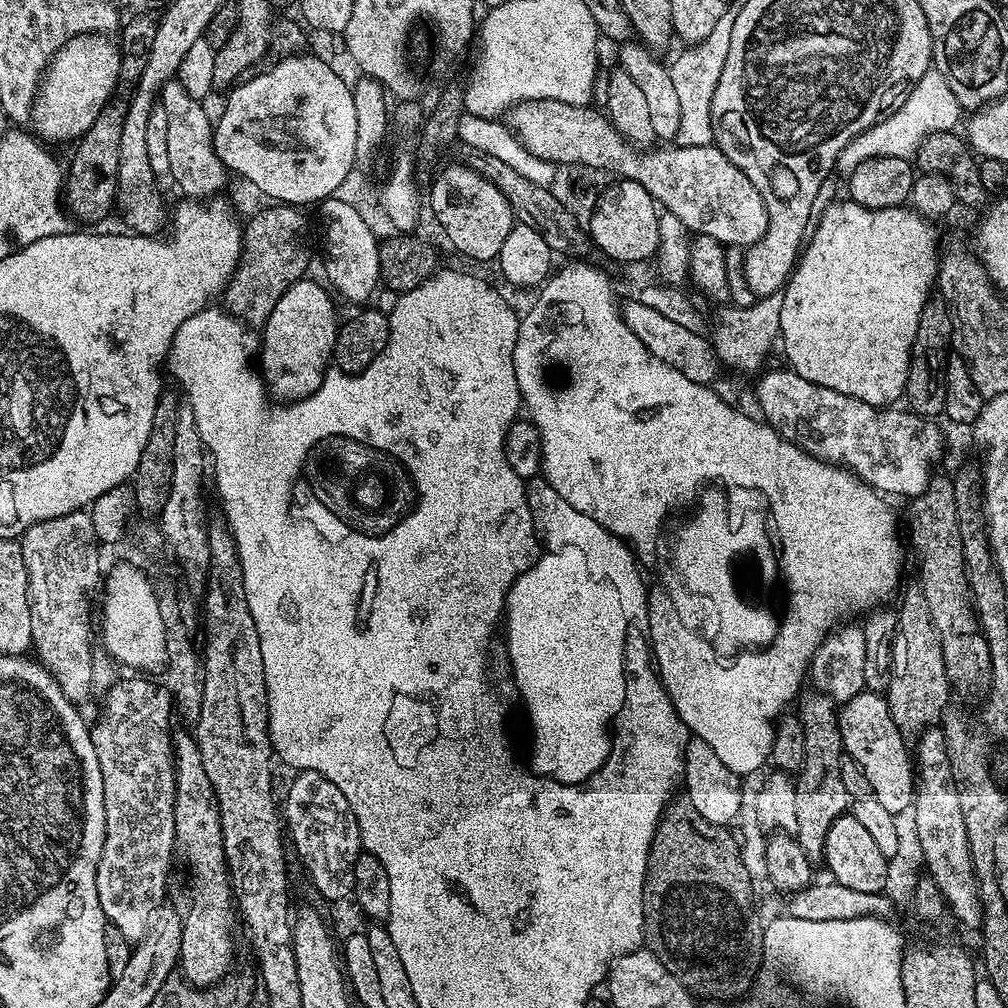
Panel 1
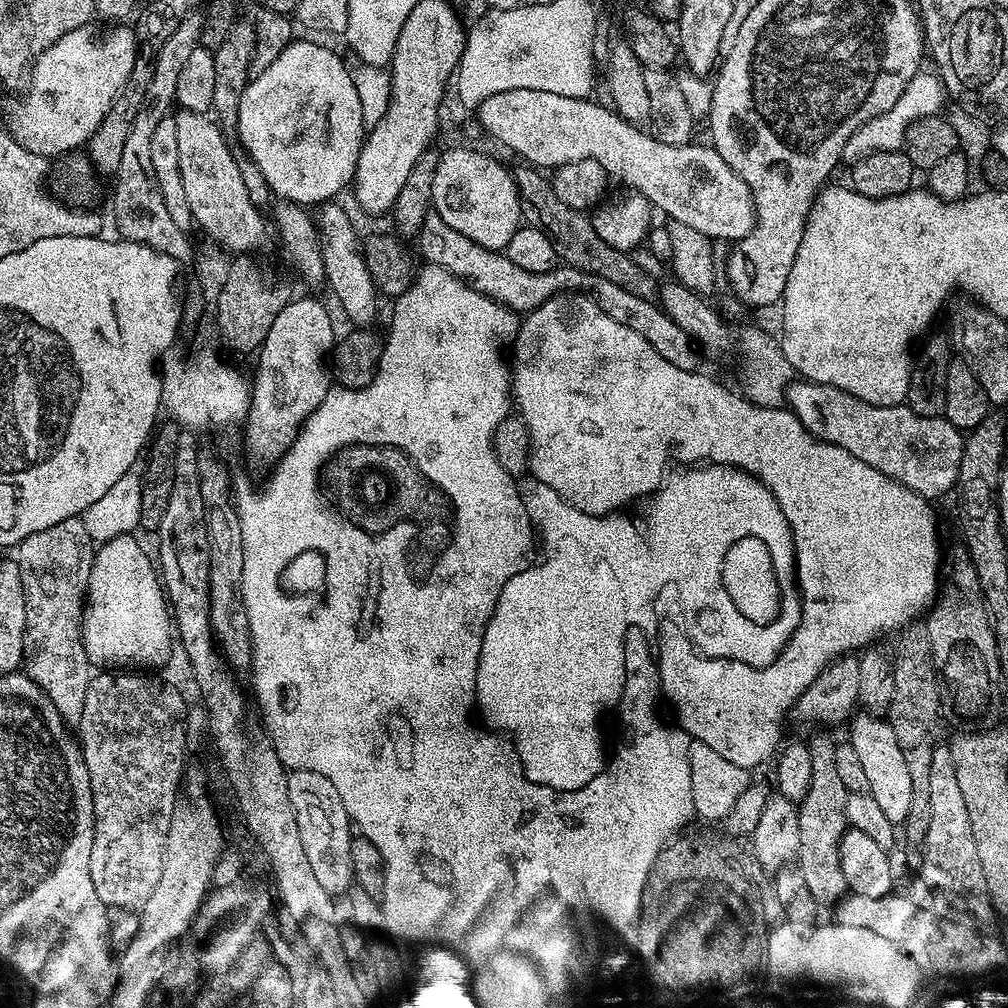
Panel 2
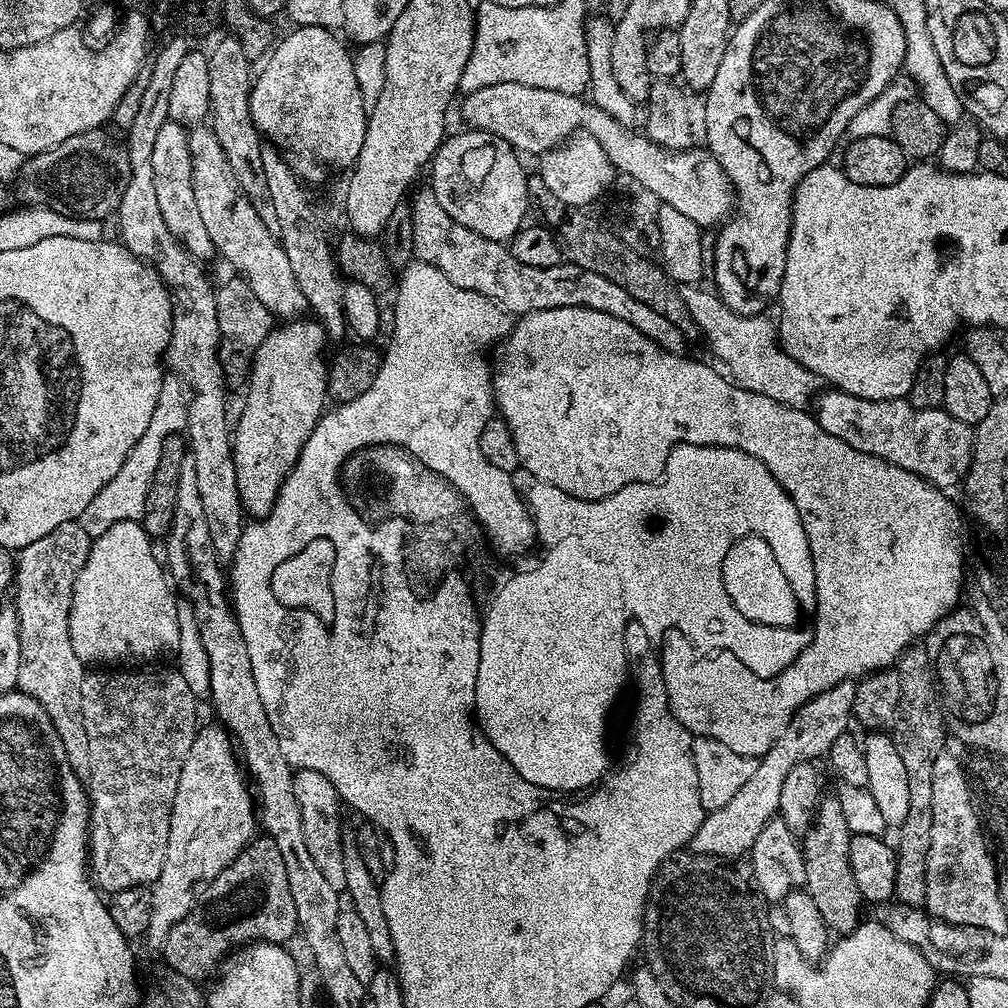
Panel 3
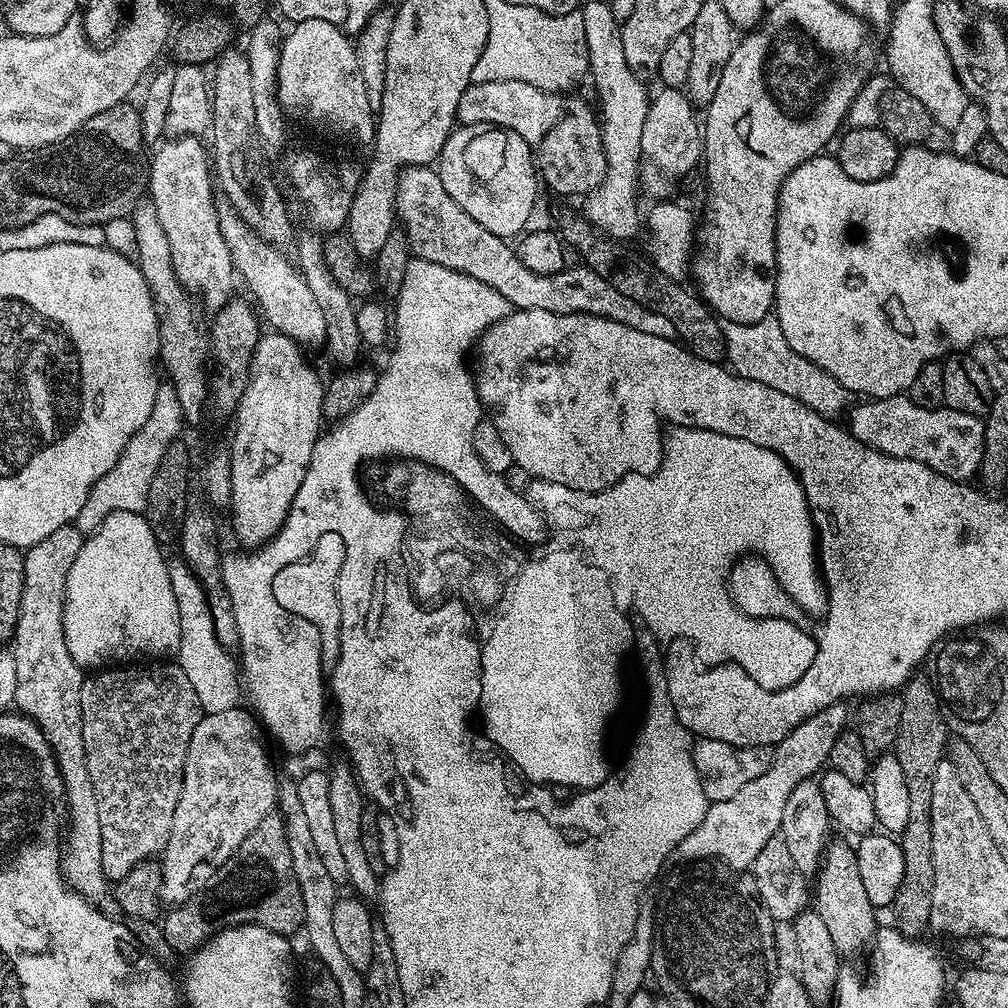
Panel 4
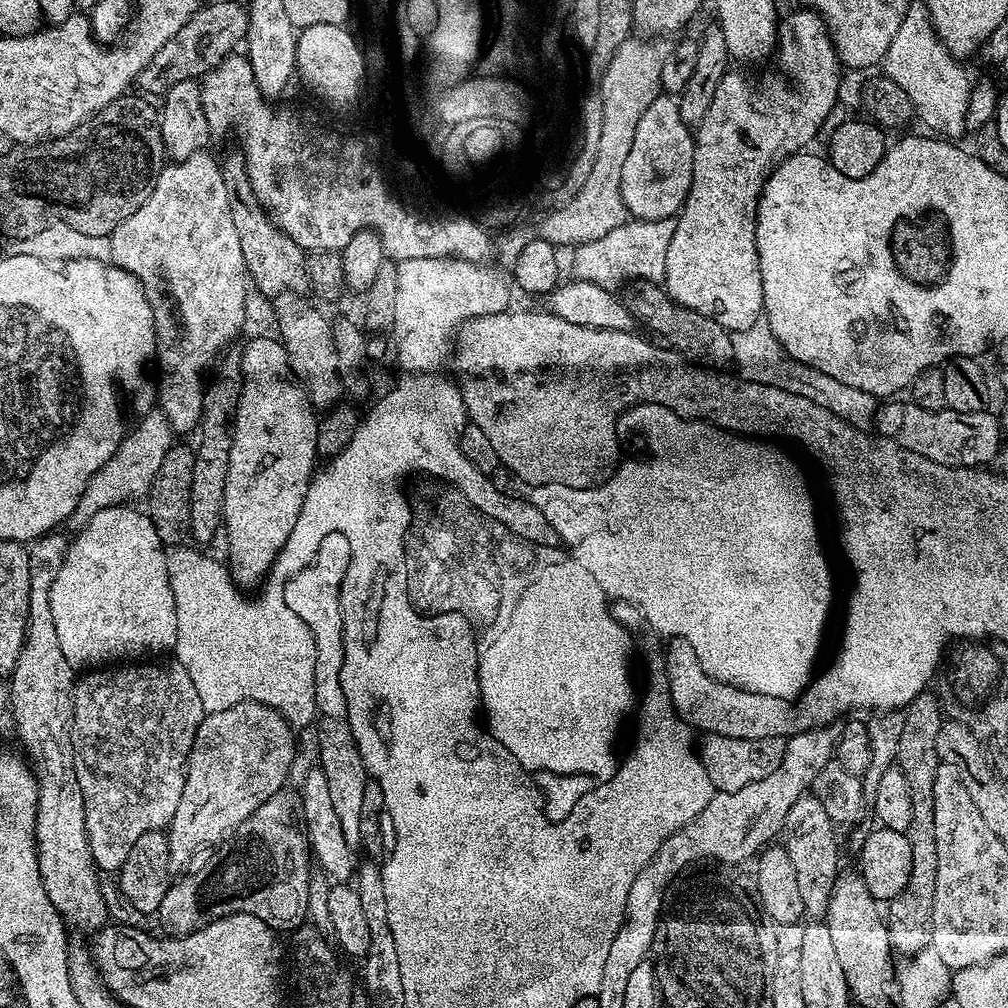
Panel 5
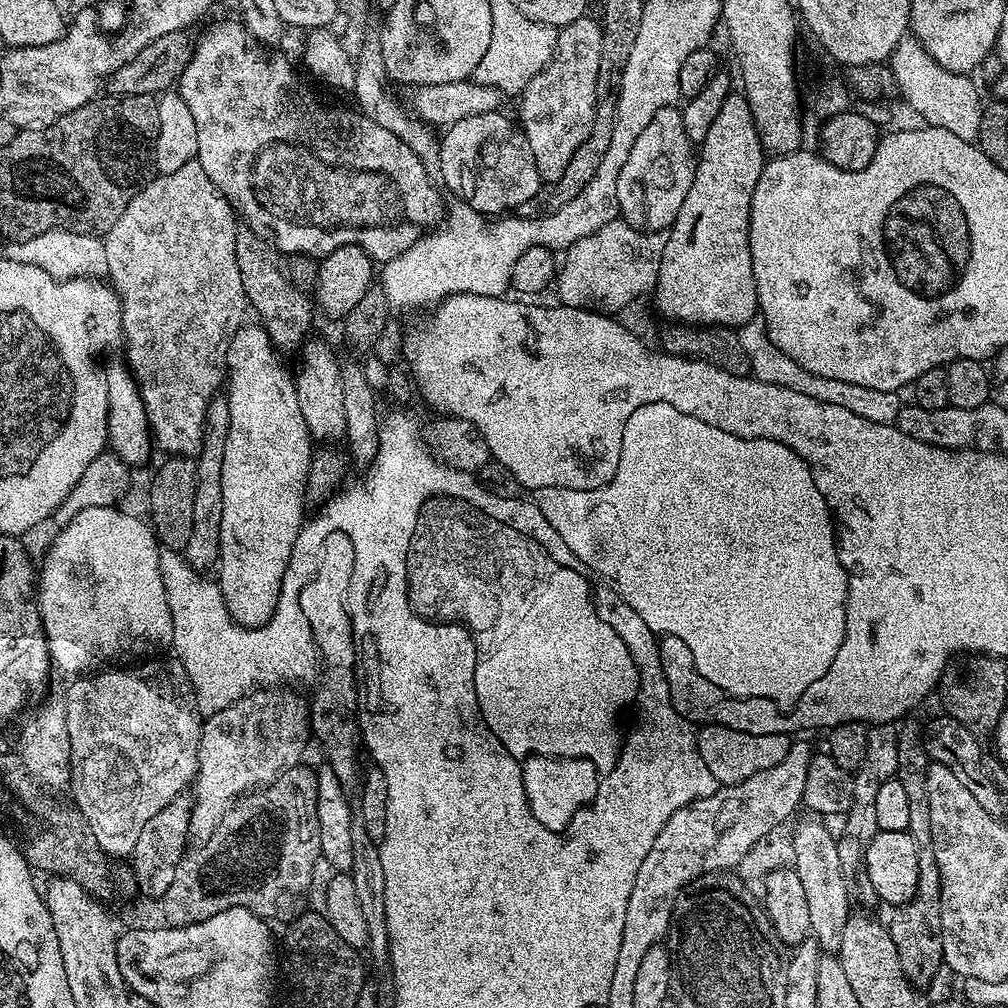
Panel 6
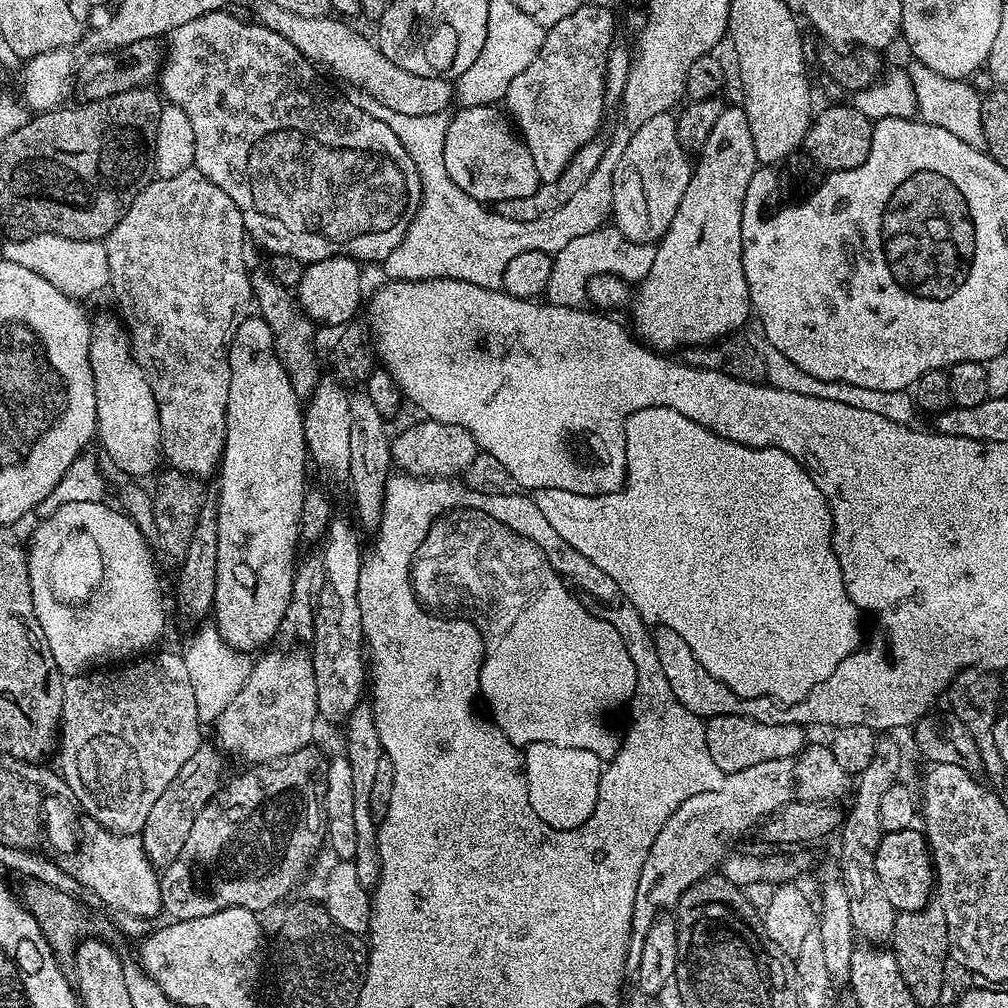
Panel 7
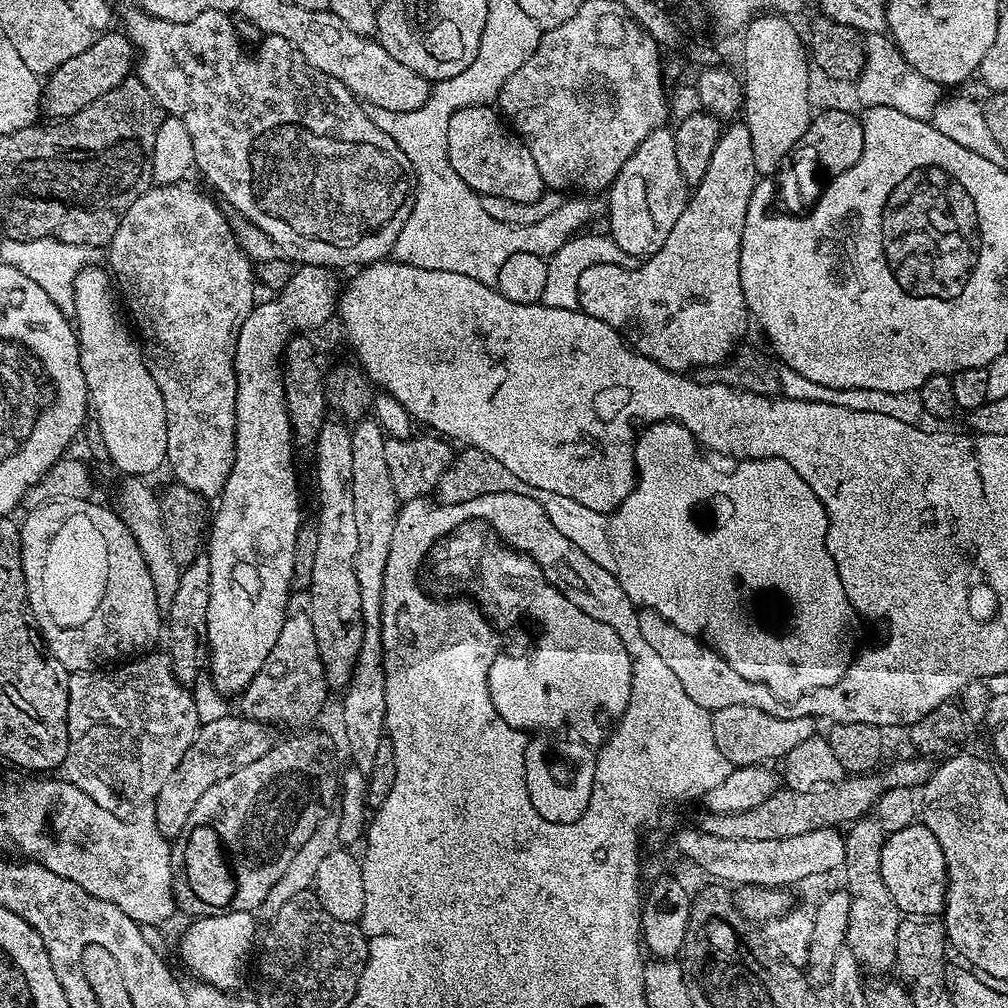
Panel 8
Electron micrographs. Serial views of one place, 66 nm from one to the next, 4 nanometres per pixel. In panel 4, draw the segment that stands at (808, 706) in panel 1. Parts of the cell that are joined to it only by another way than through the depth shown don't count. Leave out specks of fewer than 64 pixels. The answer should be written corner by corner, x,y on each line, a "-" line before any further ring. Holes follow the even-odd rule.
833,839
824,849
823,860
820,861
819,871
814,876
814,911
826,922
830,929
830,938
834,938
836,951
841,954
856,952
860,947
871,945
877,931
876,924
877,909
873,908
869,896
866,894
866,885
862,883
862,877
858,875
858,858
856,849
844,840

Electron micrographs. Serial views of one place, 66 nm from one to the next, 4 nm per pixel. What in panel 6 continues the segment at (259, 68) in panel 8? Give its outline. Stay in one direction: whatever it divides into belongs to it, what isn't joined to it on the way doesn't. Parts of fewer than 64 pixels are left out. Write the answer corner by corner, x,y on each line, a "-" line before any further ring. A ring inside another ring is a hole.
239,19
224,20
221,24
206,29
201,34
200,41
198,39
195,41
190,62
182,70
178,81
180,97
186,102
186,106
190,106
190,114
194,114
194,122
198,126
196,159
206,170
210,180
232,201
233,205
238,206
243,219
244,216
248,219
245,221
249,227
284,254
323,258
342,246
357,244
359,248
366,250
373,261
390,262
398,258
398,254
410,250
414,242
418,242
429,230
441,223
446,212
446,200
440,197
441,189
439,187
436,189
432,185
432,180
428,177
431,176
429,169
424,167
418,154
414,154
414,150
406,146
406,142
402,142
390,130
386,130
386,126
378,126
378,122
374,122
355,107
331,108
330,105
323,104
310,85
300,84
291,62
286,57
272,56
268,60
267,54
263,51
267,52

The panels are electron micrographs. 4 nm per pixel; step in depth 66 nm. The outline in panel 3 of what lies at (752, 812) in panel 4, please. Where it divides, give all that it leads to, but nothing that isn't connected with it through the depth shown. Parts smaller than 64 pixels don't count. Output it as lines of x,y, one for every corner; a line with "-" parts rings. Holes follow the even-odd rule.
851,680
838,682
838,686
830,686
830,690
822,690
814,698
810,698
792,716
790,726
770,746
770,750
756,765
754,778
726,802
718,810
708,812
703,822
690,841
691,851
702,852
717,858
732,858
751,853
754,838
762,834
766,822
770,822
779,810
782,782
786,774
800,761
811,761
814,757
827,757
830,746
834,746
834,738
849,731
849,722
853,719
852,707
854,706
856,684

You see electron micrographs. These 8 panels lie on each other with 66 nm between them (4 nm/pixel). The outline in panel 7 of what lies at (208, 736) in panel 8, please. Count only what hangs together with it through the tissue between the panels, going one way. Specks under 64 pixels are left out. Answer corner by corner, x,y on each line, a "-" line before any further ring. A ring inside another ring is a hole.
201,743
200,748
194,750
194,758
190,758
190,762
182,766
178,778
174,778
174,782
170,782
170,786
162,790
162,798
158,798
158,802
154,802
154,807
150,809
150,814
146,814
142,839
144,848
157,869
167,869
168,865
178,858
178,854
182,854
182,846
186,846
186,838
190,838
194,820
217,795
221,787
220,775
224,772
223,758
225,759
221,749
215,743

